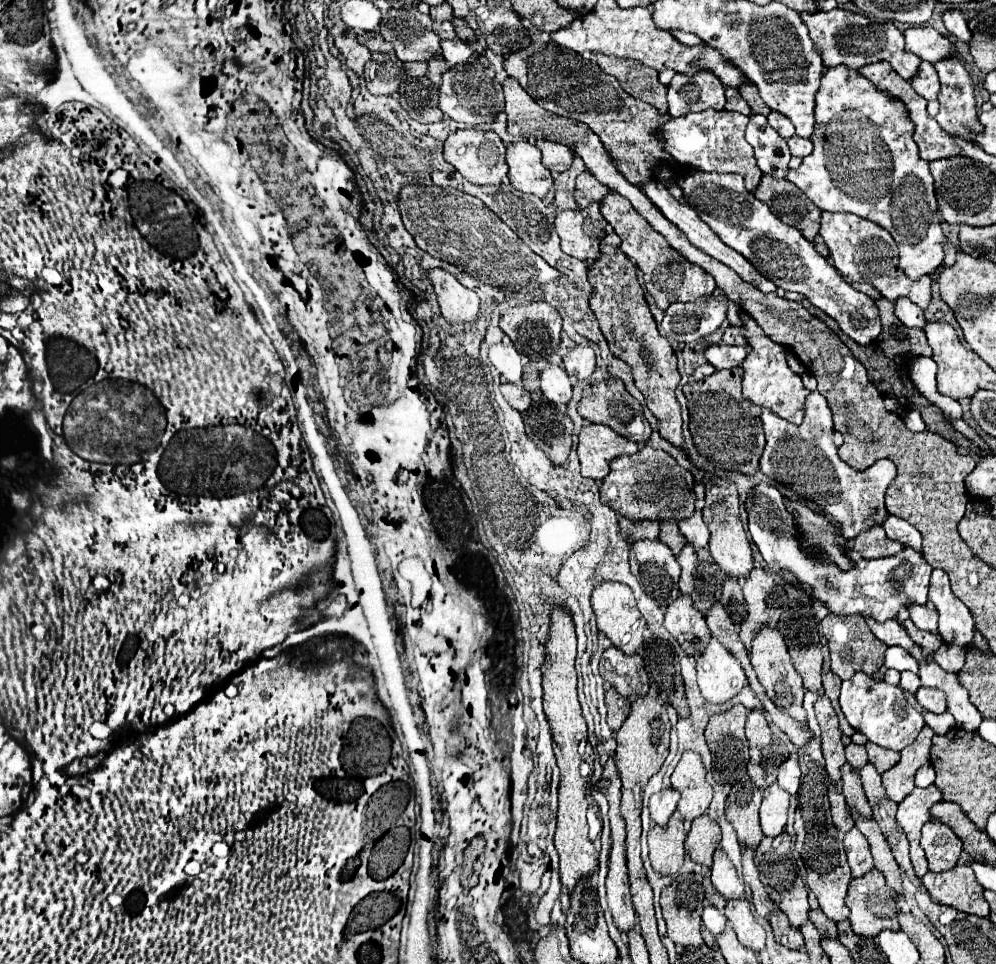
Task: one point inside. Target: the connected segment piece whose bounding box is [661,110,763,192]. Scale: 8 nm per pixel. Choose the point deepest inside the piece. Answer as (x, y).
(713, 141)

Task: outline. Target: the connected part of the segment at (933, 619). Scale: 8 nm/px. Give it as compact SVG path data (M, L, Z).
M911 604L907 610L909 610L911 620L915 622L917 628L923 628L923 630L933 632L933 634L937 632L937 610L935 610L935 608Z

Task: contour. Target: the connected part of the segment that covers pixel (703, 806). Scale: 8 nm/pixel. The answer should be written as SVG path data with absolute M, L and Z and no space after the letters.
M685 752L671 774L671 788L681 792L677 812L683 820L695 820L703 816L711 804L713 790L705 782L705 768L701 756L695 752Z

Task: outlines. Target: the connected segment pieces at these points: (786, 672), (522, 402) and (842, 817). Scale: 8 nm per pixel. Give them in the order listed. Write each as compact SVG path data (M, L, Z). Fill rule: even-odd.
M763 628L755 636L753 648L751 648L751 664L753 664L755 672L757 672L759 682L763 684L767 696L775 702L775 706L779 710L787 712L789 716L793 716L795 720L799 720L803 726L807 726L807 714L805 714L805 708L803 708L805 688L803 688L801 676L795 672L795 668L791 664L791 658L789 658L789 652L787 652L787 644L785 644L785 640L783 640L779 630Z
M503 384L501 386L501 392L505 396L505 400L519 412L525 412L529 410L529 404L531 404L531 394L523 388L523 386L515 386L515 384Z
M835 788L829 790L829 804L831 804L831 816L833 816L835 828L837 828L839 832L845 832L845 834L847 834L847 832L855 826L855 822L853 822L851 812L847 810L845 798L841 796L839 790L835 790Z

